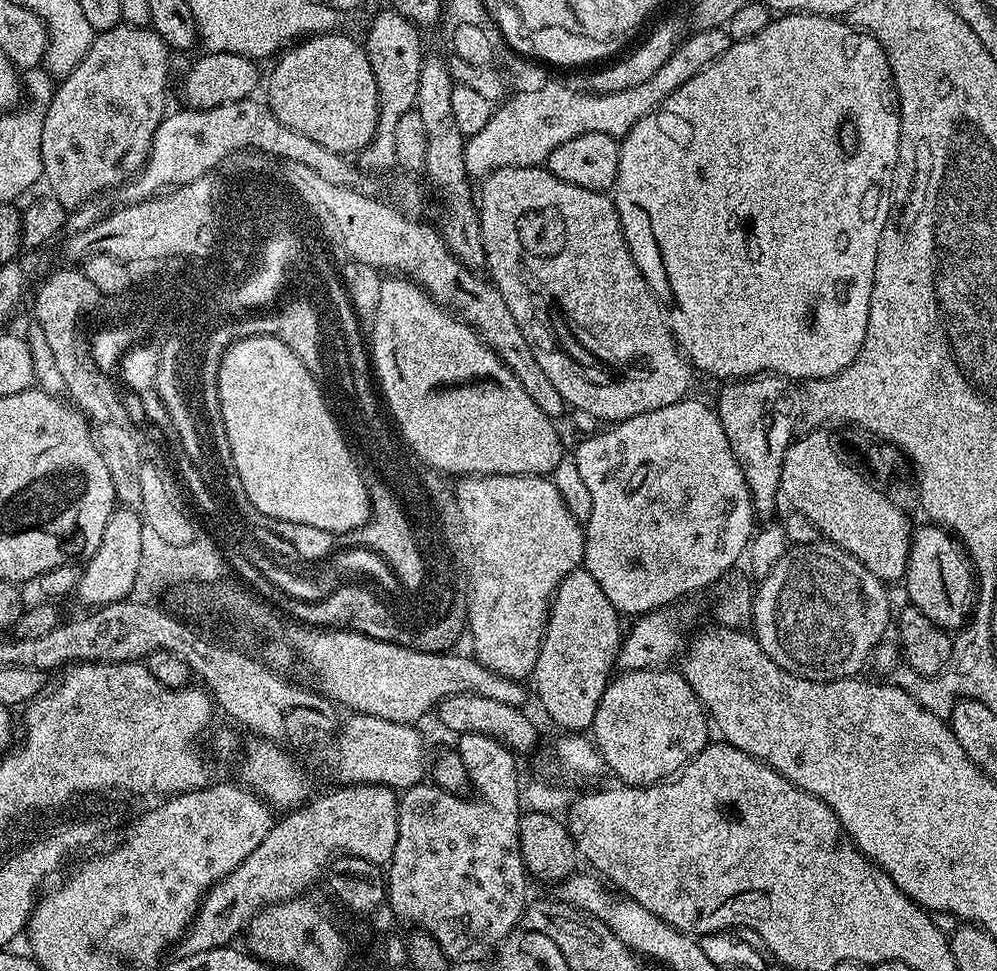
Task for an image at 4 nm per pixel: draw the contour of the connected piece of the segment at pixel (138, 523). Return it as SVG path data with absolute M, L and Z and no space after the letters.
M117 507L106 522L106 530L102 530L102 542L98 542L98 550L87 557L83 565L84 573L78 582L74 596L89 609L101 608L119 600L127 600L131 587L137 577L141 561L142 542L146 538L146 525L141 513L135 507Z

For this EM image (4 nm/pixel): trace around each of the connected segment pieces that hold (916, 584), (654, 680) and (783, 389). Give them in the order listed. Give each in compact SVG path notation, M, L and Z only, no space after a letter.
M932 522L925 525L913 531L902 583L909 592L911 607L922 610L939 628L959 630L970 619L968 599L974 596L974 565L964 545L951 531Z
M661 666L659 668L639 668L633 672L620 672L609 683L607 690L602 694L602 698L598 702L598 710L594 714L594 722L590 729L591 739L596 745L596 749L600 751L600 757L604 760L605 769L610 773L613 772L617 776L617 781L623 782L628 786L643 786L646 784L659 784L661 780L667 780L668 777L676 775L681 768L684 767L688 761L693 760L696 755L710 742L708 736L708 728L710 732L710 720L706 715L706 709L700 700L694 694L694 690L690 686L690 682L685 678L683 671L676 670L668 666Z
M775 374L736 378L723 387L720 397L714 401L716 416L722 422L726 442L730 442L730 450L748 480L753 513L772 512L780 496L784 455L802 416L801 389L799 392L796 389L799 387L787 376Z

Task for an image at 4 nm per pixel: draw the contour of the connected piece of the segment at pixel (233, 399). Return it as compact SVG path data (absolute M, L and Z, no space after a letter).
M241 336L239 339L231 341L223 349L221 358L220 373L217 378L218 394L220 395L220 418L224 420L224 429L228 432L230 450L233 454L233 462L237 466L238 476L242 480L242 487L246 490L246 495L250 502L258 510L268 515L270 518L285 519L286 522L305 523L306 526L318 527L329 534L335 532L348 532L351 528L360 530L369 519L369 500L367 488L364 480L360 476L360 471L354 463L354 452L349 447L349 441L345 433L340 433L340 428L336 425L334 417L328 413L328 404L324 401L324 396L320 393L321 385L315 376L308 372L308 368L297 358L278 338L273 336Z

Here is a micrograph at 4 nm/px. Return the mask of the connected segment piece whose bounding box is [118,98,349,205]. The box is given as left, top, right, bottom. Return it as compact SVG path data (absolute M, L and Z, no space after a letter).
M256 98L230 102L213 108L190 108L187 106L181 108L181 112L169 111L165 115L164 121L160 123L158 130L154 134L152 145L148 151L148 159L145 160L143 168L119 189L118 195L124 199L121 201L133 205L142 200L150 199L161 190L186 184L199 178L199 176L211 173L215 169L216 163L224 162L226 154L228 154L228 148L236 148L236 144L264 144L264 148L294 148L294 146L297 146L296 150L294 148L294 157L298 162L311 165L311 168L316 168L318 173L324 172L324 176L328 176L328 180L344 180L344 166L349 161L341 153L328 152L326 146L318 146L318 142L313 142L311 138L306 138L306 134L298 134L294 130L290 130L290 126L278 122L278 118L272 113L267 103L260 101L259 104Z

